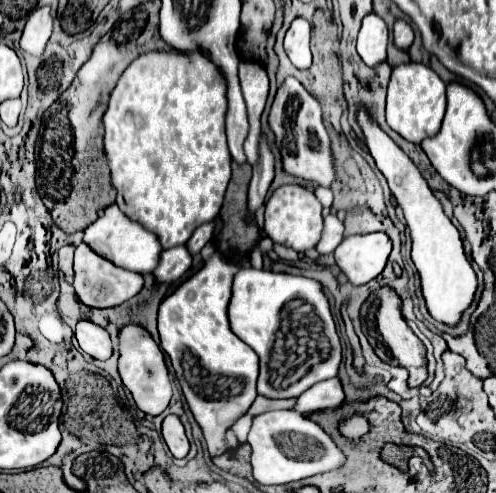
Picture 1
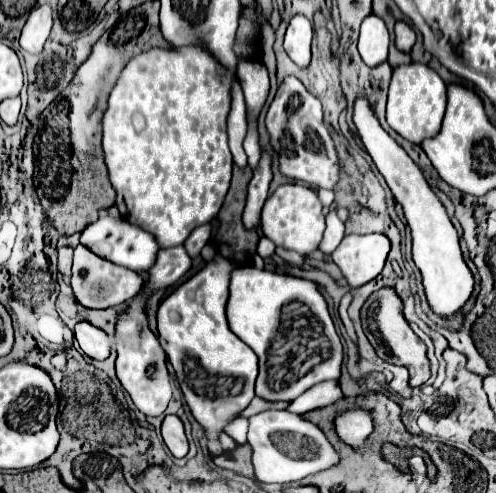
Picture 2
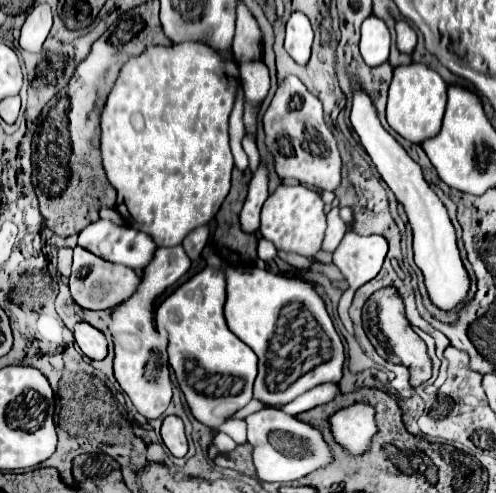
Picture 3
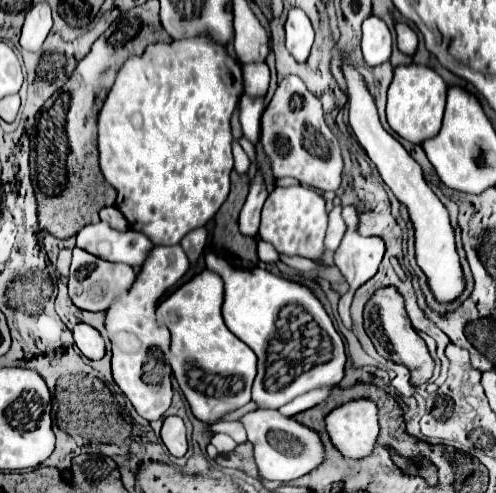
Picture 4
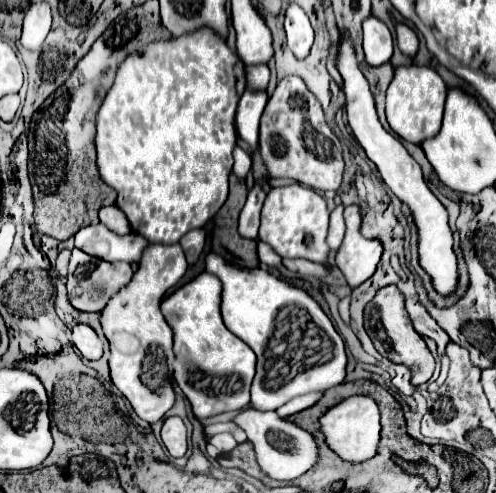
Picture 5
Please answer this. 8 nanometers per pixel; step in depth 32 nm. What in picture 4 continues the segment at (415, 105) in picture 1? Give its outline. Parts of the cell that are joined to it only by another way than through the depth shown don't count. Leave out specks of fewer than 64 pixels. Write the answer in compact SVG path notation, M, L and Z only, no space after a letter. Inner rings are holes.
M398 66L394 68L394 80L388 88L388 104L386 104L386 118L390 128L408 142L422 144L428 138L434 138L440 132L444 102L446 102L448 86L444 80L428 66Z

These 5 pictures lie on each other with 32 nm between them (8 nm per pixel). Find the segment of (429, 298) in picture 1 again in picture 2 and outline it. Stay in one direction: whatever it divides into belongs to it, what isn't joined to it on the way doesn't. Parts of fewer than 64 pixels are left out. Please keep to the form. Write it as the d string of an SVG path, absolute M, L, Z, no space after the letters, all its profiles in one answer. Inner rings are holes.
M356 98L352 120L354 120L354 126L358 130L358 136L366 148L366 152L370 154L378 172L384 176L396 202L402 204L402 208L404 208L408 226L412 230L412 242L414 242L412 244L412 258L414 258L414 264L418 266L418 270L422 272L422 282L424 282L428 302L436 314L448 318L468 302L468 298L472 294L472 286L474 286L472 272L468 270L468 266L462 258L458 232L450 222L446 208L442 206L438 196L432 192L428 182L424 180L418 164L380 126L380 122L378 122L378 118L366 98Z

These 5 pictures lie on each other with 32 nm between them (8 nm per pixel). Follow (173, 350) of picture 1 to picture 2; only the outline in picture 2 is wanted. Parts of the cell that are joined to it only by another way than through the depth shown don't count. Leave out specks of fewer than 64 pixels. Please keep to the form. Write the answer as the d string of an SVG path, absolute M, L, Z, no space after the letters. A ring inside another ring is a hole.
M218 254L214 262L208 262L198 274L162 300L156 312L158 334L166 340L164 350L168 360L176 372L192 416L206 428L208 450L214 456L222 454L218 444L222 426L234 420L250 404L254 398L254 380L258 376L256 354L230 332L226 322L228 282L234 268L236 264Z

